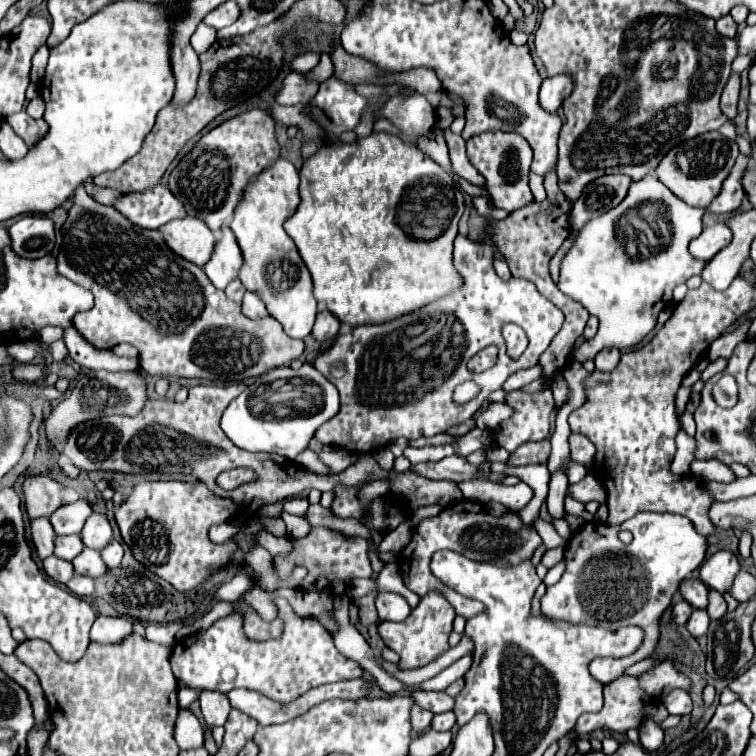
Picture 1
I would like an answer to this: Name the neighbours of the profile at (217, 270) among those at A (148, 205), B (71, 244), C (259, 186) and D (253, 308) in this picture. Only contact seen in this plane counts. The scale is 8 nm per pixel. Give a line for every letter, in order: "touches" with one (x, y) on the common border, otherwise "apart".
A: apart
B: touches (211, 281)
C: touches (239, 249)
D: apart

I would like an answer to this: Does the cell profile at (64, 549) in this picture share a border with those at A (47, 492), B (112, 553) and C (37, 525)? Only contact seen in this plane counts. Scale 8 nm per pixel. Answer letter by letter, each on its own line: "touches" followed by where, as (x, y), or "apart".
A: apart
B: apart
C: touches (53, 544)

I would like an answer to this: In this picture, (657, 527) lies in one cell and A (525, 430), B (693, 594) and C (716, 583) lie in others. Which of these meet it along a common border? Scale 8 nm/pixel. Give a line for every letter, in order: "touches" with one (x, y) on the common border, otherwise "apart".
A: apart
B: touches (682, 581)
C: touches (699, 566)

